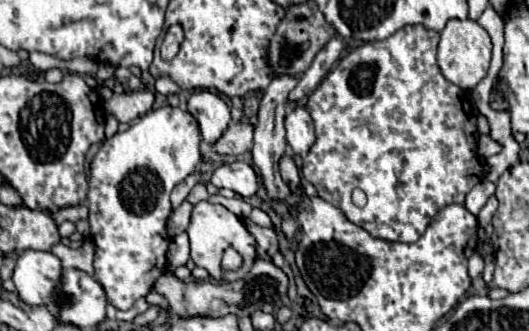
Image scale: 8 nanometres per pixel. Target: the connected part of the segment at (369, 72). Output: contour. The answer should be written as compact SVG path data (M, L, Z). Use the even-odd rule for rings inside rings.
M420 24L404 26L386 40L366 42L340 60L306 104L316 126L316 142L304 158L304 178L318 190L322 200L340 208L350 222L374 238L416 242L440 206L464 204L466 194L486 176L482 156L476 152L478 128L472 98L442 76L436 62L438 42L440 34ZM354 188L366 192L368 204L364 208L352 202Z

